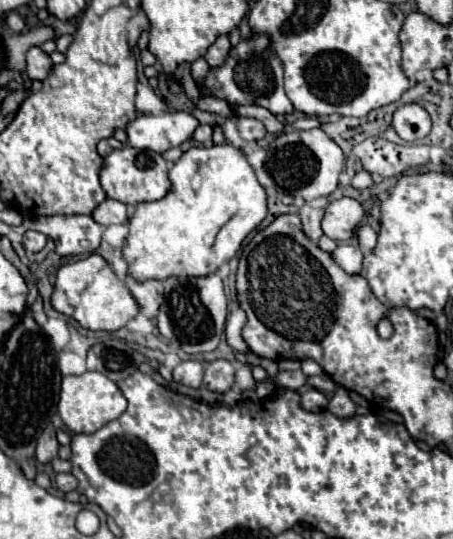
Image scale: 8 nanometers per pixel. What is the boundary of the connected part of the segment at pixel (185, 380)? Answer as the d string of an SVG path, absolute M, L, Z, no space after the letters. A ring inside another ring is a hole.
M183 360L173 368L173 380L191 388L199 388L203 380L203 366L197 360Z

